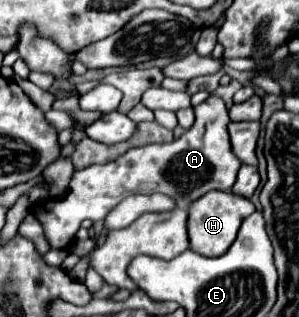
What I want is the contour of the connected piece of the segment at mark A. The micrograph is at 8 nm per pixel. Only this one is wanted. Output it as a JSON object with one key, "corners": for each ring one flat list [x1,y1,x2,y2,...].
{"corners":[[210,95,194,111,194,125,172,143,134,147,112,163,90,165,82,171,76,171,72,175,68,193,62,199,50,199,42,205,36,205,32,213,42,223,52,249,66,249,74,241,84,219,104,221,106,215,130,195,164,193,184,207,212,189,228,191,234,185,242,163,230,149,230,137,226,129,230,117,226,103,220,97]]}

